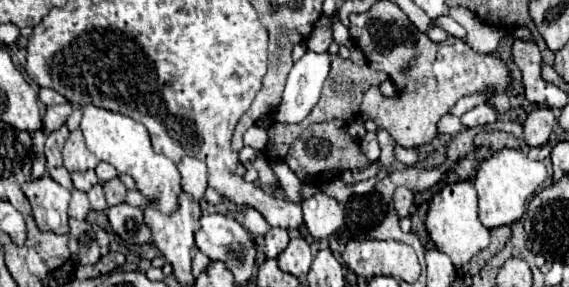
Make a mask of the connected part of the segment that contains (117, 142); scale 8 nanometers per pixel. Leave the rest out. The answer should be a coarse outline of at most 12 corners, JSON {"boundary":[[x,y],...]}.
{"boundary":[[88,103],[88,149],[172,213],[180,173],[132,117]]}

